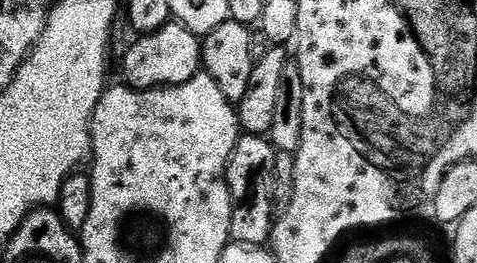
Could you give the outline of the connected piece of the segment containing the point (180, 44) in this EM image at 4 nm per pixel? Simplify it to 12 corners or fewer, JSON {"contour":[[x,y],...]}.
{"contour":[[171,21],[138,35],[122,59],[125,86],[192,81],[202,39]]}

